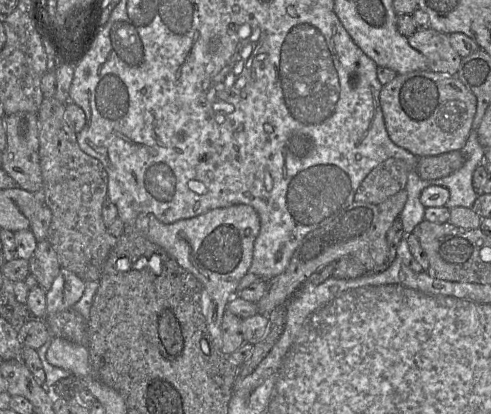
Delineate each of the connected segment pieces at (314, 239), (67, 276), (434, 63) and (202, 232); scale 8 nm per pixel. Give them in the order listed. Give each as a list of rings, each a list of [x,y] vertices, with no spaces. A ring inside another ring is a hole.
[[[403,189],[378,204],[354,201],[327,223],[309,232],[295,250],[286,270],[266,282],[265,293],[257,302],[258,313],[269,315],[276,307],[285,305],[315,271],[344,257],[358,259],[367,271],[384,263],[387,232],[399,218],[407,198]]]
[[[61,267],[51,288],[46,292],[47,315],[72,308],[83,296],[85,281],[74,272]]]
[[[431,28],[416,30],[408,37],[408,42],[412,48],[427,58],[429,70],[456,75],[462,57],[451,46],[448,34]]]
[[[236,204],[215,208],[170,224],[159,221],[151,213],[142,213],[134,225],[202,283],[203,314],[213,343],[221,350],[224,312],[229,300],[237,295],[238,284],[252,263],[254,243],[260,229],[257,211],[250,205]]]

